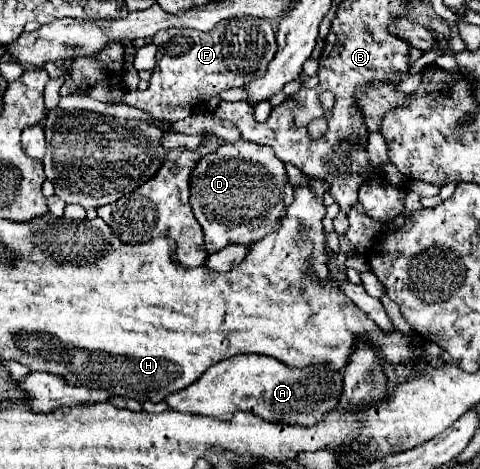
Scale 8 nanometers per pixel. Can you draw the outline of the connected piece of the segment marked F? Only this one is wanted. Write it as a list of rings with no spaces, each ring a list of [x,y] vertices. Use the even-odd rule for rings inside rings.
[[[236,16],[232,20],[222,20],[210,32],[170,28],[156,32],[152,42],[158,46],[158,56],[150,86],[144,92],[136,90],[124,94],[124,102],[140,108],[156,120],[168,122],[190,116],[196,104],[207,102],[222,90],[232,88],[232,76],[236,88],[244,86],[248,80],[256,80],[256,76],[264,76],[264,68],[268,68],[272,56],[276,56],[274,28],[270,20],[256,16]]]

